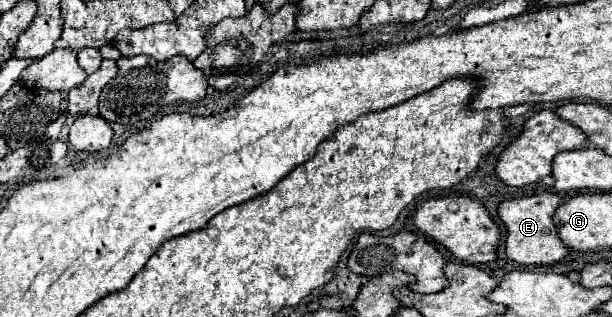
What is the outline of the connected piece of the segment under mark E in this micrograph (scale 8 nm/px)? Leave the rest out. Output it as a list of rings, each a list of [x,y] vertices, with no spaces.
[[[540,192],[534,196],[526,196],[526,198],[504,200],[500,204],[498,214],[508,228],[506,256],[510,260],[524,264],[524,266],[554,264],[572,252],[572,248],[568,244],[562,244],[562,240],[558,240],[558,226],[554,224],[554,218],[552,218],[562,202],[564,202],[564,196],[560,196],[558,192]]]

